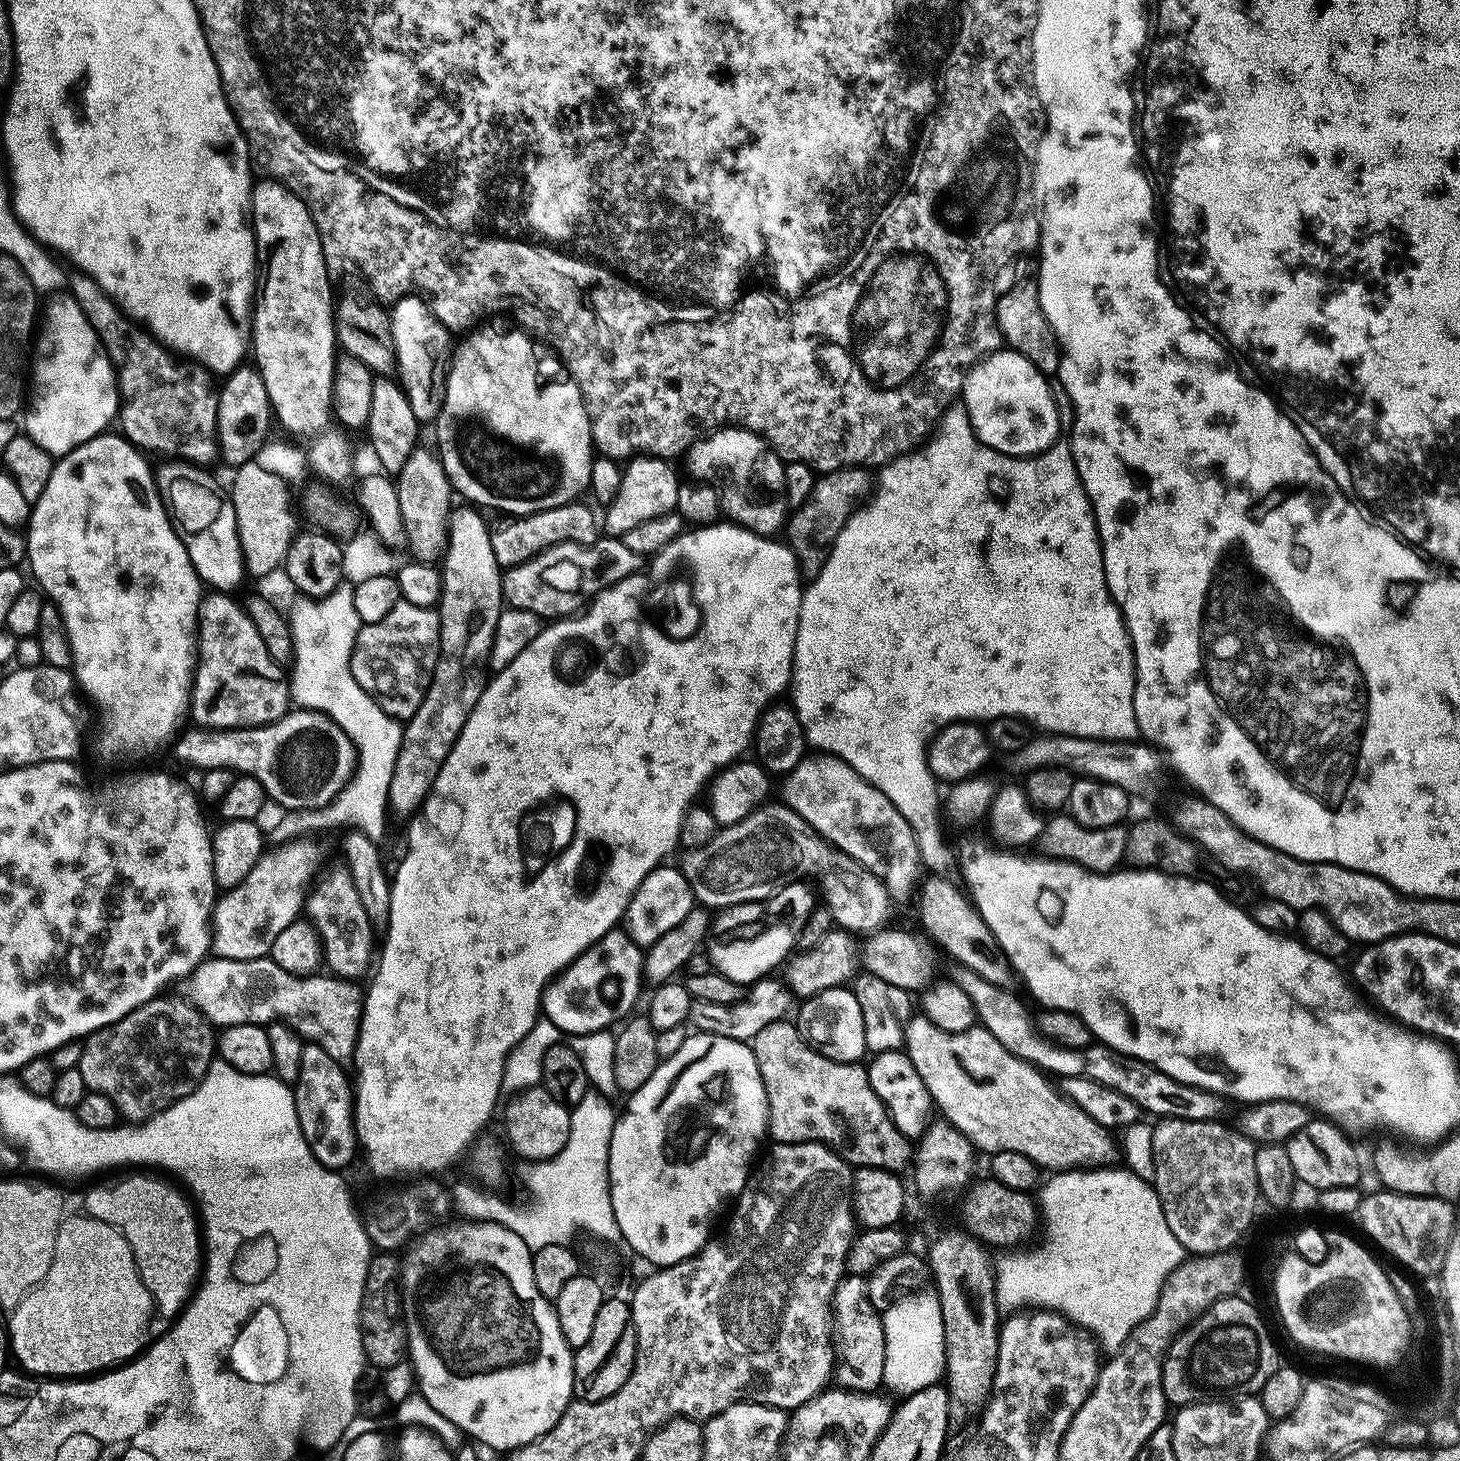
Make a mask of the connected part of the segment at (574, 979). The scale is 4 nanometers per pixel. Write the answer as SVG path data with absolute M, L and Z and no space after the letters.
M613 930L603 938L594 941L589 948L578 954L565 965L542 993L543 1013L566 1034L607 1029L612 1020L612 1008L604 997L604 984L620 980L620 1008L624 1012L633 1011L632 1003L640 992L645 953L641 945L634 943L627 931Z

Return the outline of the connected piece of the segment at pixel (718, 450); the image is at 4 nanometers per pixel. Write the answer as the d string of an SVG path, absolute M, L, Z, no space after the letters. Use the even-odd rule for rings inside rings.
M724 426L693 440L686 452L691 479L716 488L721 513L731 523L767 536L783 527L786 520L785 463L763 437L739 426Z

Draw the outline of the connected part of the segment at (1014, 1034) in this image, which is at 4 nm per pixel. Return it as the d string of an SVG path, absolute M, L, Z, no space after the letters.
M961 964L957 965L953 972L950 972L950 979L956 985L961 986L966 994L970 995L971 1004L975 1008L976 1017L981 1027L993 1034L994 1038L997 1038L998 1042L1006 1047L1006 1050L1010 1050L1016 1057L1028 1063L1035 1064L1043 1071L1058 1074L1057 1077L1060 1078L1088 1076L1088 1060L1084 1060L1084 1056L1088 1056L1088 1047L1080 1049L1062 1048L1050 1043L1042 1036L1034 1034L1030 1016L1028 1020L1028 1014L1023 1004L1015 997L1016 994L1013 991L996 987L996 985L976 974L974 970Z

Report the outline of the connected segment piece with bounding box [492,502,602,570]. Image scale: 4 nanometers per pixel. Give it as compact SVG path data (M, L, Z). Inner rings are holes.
M571 502L568 504L560 504L557 508L546 508L543 510L533 511L532 514L536 520L531 520L529 515L524 518L528 524L522 524L518 518L513 519L516 528L512 526L512 532L506 531L504 528L504 536L499 536L496 531L492 532L492 549L494 554L500 552L500 558L497 562L504 560L501 569L507 570L515 568L512 560L518 560L521 564L528 563L540 552L545 552L548 548L552 548L555 544L595 544L601 539L602 528L596 525L596 516L581 502Z

